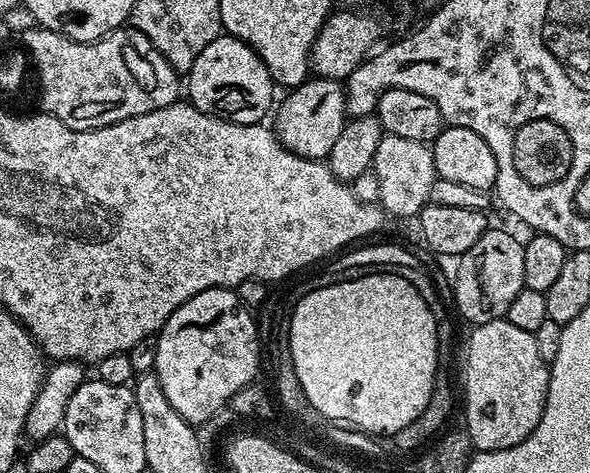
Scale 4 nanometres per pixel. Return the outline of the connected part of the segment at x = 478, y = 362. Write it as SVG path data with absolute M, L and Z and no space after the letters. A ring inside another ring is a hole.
M503 319L475 325L469 331L464 422L471 446L480 453L516 447L536 431L536 423L544 415L550 366L540 359L534 334L514 326L511 321Z

